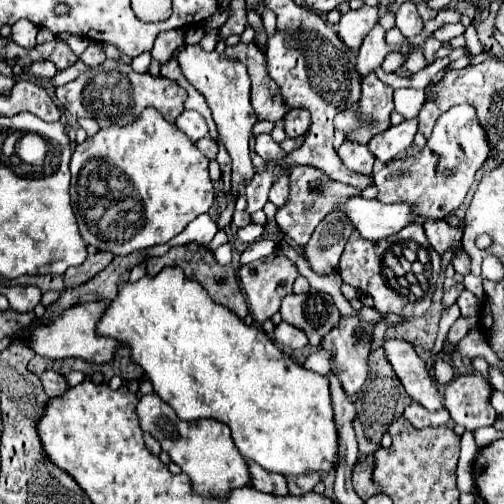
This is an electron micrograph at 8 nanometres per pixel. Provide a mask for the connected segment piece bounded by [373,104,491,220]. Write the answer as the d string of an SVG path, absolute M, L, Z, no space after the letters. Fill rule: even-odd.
M471 104L453 106L437 118L423 150L399 160L389 160L379 172L373 172L378 189L376 199L385 204L405 202L413 208L415 216L423 220L441 220L463 204L475 174L489 158L489 152L491 146L475 108Z

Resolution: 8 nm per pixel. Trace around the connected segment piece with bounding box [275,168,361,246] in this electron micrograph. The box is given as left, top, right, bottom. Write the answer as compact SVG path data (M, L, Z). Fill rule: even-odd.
M293 168L289 172L289 198L287 204L277 208L275 222L279 224L281 232L295 244L295 246L305 246L309 242L309 236L313 234L315 226L335 210L337 204L349 200L349 196L361 194L361 190L345 184L337 184L335 180L331 182L327 176L321 176L317 168Z

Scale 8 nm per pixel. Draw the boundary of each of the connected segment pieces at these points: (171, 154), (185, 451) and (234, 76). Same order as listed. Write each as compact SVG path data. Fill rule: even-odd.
M145 108L145 112L141 112L133 124L113 124L105 130L99 130L95 136L79 144L71 156L71 198L81 238L99 250L113 252L115 256L127 256L137 250L169 242L199 214L209 212L215 202L215 188L209 178L207 164L209 160L199 152L195 142L191 142L189 136L185 136L175 124L167 122L155 108ZM89 162L105 162L121 168L129 176L135 192L141 196L141 204L133 204L131 218L127 218L129 210L125 210L123 218L111 218L115 210L105 210L103 218L97 222L85 222L85 202L79 202L75 186L79 172Z
M155 392L141 396L137 410L139 426L143 432L149 432L161 444L161 450L169 454L169 458L181 466L181 470L191 478L193 490L197 494L213 494L217 498L225 498L233 488L249 486L247 462L233 444L231 432L219 420L179 420L173 408L165 404Z
M199 44L197 46L185 46L181 52L177 52L177 62L185 74L185 78L205 96L207 106L211 108L213 120L219 130L219 142L227 148L231 160L233 160L233 178L231 178L231 190L237 192L247 186L247 182L255 176L253 164L249 158L249 138L253 124L257 118L253 116L253 106L249 102L249 74L245 72L245 66L237 60L229 60L219 52L205 52Z

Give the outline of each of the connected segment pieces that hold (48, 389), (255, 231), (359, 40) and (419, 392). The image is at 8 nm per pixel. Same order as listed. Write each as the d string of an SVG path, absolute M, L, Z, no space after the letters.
M45 370L39 378L41 378L43 390L45 390L45 394L47 394L49 398L53 398L53 396L57 396L57 394L63 394L63 392L69 388L67 382L65 382L65 378L63 378L61 374L53 372L53 370Z
M249 224L249 226L243 226L243 228L237 230L239 240L241 240L241 242L247 242L247 244L259 240L261 234L263 234L263 226L255 226L255 224Z
M363 6L359 10L349 10L347 14L343 14L335 30L349 48L357 50L363 44L363 38L367 36L367 32L377 24L377 20L379 20L377 8Z
M387 338L383 342L383 350L403 388L415 402L419 402L427 410L443 408L437 384L433 382L429 370L425 368L425 362L417 356L415 348L409 342Z

